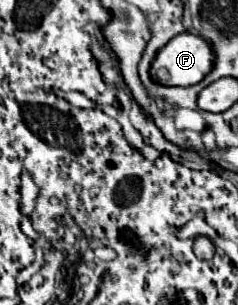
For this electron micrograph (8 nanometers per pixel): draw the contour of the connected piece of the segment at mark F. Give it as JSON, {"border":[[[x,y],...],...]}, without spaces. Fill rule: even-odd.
{"border":[[[182,33],[164,45],[150,65],[150,79],[168,87],[200,83],[212,69],[212,47],[194,33]]]}

